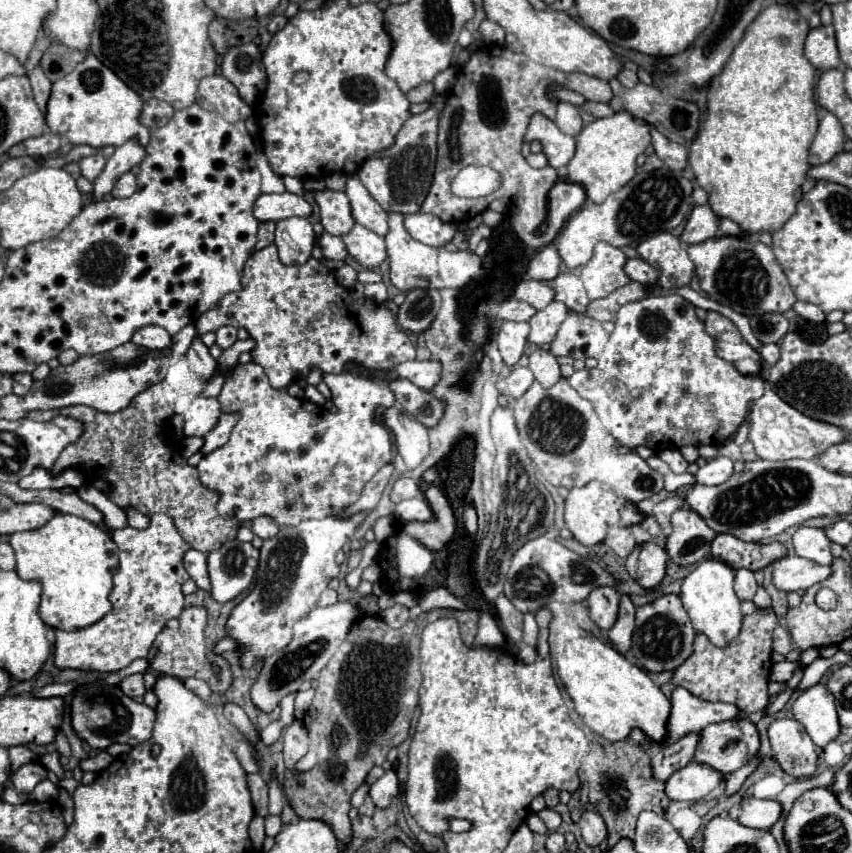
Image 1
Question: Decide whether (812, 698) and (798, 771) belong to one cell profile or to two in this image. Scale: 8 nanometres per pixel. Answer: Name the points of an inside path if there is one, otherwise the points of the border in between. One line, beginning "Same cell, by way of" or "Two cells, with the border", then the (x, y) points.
Two cells, with the border (791, 715), (804, 725), (808, 736), (810, 736), (812, 742), (820, 750)

